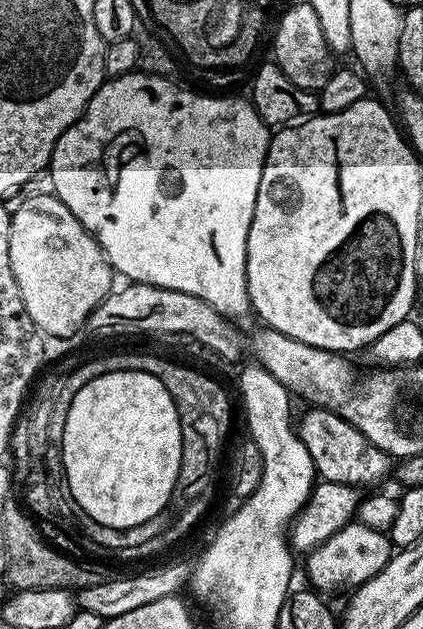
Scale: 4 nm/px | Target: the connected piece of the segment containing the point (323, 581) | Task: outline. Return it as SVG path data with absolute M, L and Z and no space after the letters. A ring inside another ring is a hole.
M359 522L347 524L342 530L330 534L326 542L307 553L308 580L313 589L321 594L336 592L339 588L355 590L365 584L394 554L394 545L387 535L378 530L370 530L370 526L362 526Z

